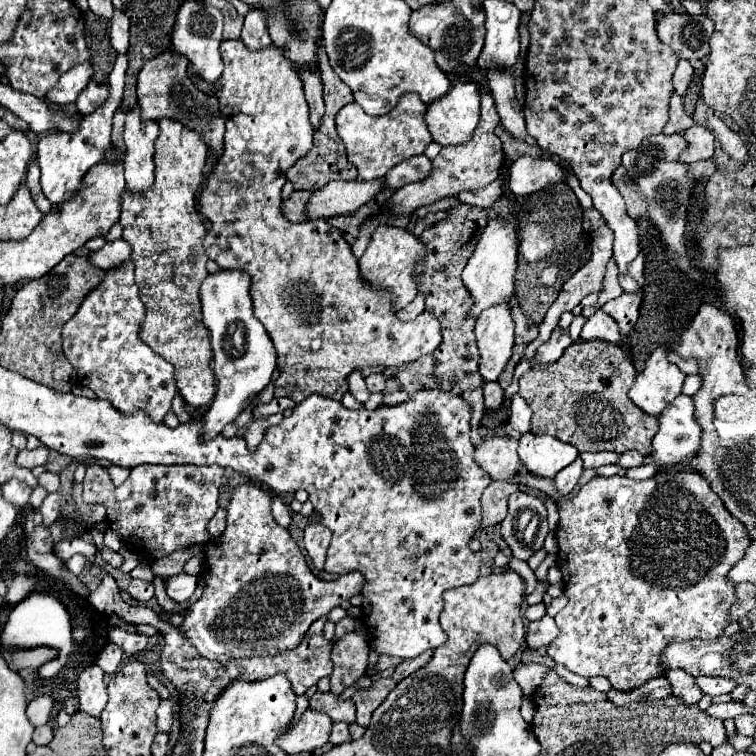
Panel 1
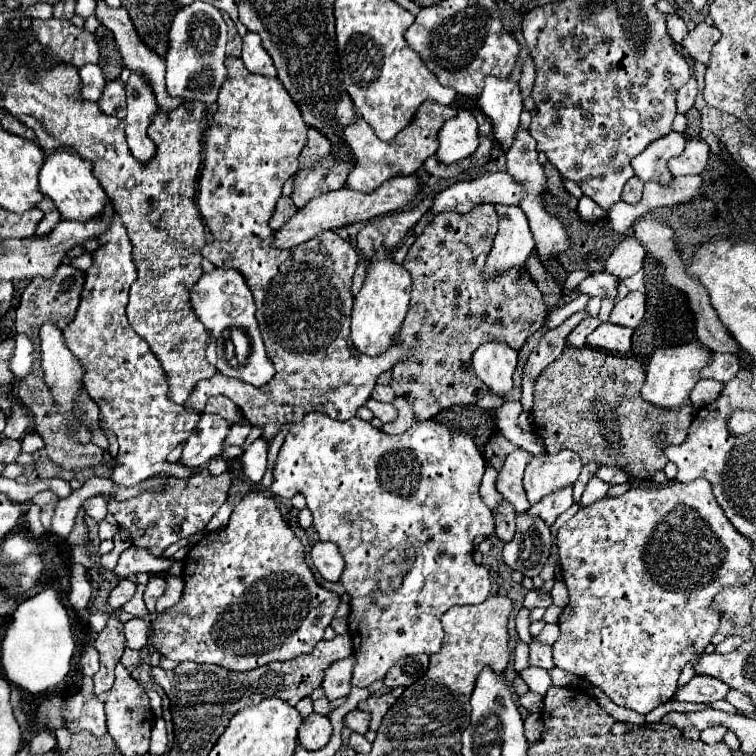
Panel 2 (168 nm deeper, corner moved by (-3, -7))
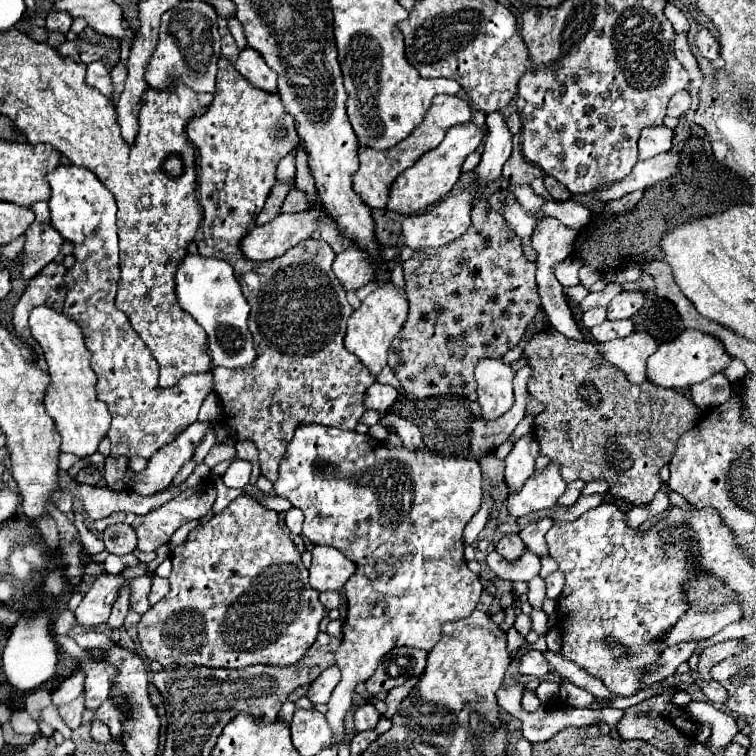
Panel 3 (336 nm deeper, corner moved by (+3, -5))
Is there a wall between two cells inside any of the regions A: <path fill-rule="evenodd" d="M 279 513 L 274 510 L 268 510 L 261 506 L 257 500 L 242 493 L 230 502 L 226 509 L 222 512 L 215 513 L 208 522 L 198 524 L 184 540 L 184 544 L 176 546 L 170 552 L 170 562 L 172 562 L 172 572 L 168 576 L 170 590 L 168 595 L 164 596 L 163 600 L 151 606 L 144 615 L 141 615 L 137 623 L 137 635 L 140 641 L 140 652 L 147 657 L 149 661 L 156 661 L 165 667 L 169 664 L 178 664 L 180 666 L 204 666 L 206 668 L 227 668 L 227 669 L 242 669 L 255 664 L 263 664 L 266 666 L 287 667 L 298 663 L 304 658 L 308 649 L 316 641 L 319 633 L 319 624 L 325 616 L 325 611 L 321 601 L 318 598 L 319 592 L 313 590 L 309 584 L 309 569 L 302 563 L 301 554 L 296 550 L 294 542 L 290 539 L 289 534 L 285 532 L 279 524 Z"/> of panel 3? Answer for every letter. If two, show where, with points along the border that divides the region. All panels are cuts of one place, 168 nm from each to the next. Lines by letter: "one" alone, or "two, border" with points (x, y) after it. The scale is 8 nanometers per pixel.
A: one

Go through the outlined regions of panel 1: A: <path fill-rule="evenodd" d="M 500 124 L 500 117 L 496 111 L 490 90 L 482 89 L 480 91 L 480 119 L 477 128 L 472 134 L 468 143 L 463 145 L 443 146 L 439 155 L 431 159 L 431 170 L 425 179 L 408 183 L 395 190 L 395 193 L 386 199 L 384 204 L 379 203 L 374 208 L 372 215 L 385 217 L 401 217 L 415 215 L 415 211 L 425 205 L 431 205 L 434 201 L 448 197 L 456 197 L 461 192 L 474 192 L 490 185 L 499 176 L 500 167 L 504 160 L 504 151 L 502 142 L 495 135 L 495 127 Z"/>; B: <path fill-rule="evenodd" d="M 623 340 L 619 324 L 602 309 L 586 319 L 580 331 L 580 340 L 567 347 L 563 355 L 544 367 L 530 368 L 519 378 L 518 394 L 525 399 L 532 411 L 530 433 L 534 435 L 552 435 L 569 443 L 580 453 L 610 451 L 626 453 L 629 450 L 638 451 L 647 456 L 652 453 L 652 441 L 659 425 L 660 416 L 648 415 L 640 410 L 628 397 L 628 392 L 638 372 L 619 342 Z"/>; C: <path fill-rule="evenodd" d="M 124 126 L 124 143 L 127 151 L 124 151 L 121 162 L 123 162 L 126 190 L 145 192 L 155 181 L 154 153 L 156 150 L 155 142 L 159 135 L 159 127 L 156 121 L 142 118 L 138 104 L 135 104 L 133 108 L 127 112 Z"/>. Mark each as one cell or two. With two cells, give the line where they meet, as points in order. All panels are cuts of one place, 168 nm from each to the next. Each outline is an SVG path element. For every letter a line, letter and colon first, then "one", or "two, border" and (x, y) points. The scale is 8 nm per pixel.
A: one
B: two, border (580, 340), (599, 339), (618, 344)
C: one

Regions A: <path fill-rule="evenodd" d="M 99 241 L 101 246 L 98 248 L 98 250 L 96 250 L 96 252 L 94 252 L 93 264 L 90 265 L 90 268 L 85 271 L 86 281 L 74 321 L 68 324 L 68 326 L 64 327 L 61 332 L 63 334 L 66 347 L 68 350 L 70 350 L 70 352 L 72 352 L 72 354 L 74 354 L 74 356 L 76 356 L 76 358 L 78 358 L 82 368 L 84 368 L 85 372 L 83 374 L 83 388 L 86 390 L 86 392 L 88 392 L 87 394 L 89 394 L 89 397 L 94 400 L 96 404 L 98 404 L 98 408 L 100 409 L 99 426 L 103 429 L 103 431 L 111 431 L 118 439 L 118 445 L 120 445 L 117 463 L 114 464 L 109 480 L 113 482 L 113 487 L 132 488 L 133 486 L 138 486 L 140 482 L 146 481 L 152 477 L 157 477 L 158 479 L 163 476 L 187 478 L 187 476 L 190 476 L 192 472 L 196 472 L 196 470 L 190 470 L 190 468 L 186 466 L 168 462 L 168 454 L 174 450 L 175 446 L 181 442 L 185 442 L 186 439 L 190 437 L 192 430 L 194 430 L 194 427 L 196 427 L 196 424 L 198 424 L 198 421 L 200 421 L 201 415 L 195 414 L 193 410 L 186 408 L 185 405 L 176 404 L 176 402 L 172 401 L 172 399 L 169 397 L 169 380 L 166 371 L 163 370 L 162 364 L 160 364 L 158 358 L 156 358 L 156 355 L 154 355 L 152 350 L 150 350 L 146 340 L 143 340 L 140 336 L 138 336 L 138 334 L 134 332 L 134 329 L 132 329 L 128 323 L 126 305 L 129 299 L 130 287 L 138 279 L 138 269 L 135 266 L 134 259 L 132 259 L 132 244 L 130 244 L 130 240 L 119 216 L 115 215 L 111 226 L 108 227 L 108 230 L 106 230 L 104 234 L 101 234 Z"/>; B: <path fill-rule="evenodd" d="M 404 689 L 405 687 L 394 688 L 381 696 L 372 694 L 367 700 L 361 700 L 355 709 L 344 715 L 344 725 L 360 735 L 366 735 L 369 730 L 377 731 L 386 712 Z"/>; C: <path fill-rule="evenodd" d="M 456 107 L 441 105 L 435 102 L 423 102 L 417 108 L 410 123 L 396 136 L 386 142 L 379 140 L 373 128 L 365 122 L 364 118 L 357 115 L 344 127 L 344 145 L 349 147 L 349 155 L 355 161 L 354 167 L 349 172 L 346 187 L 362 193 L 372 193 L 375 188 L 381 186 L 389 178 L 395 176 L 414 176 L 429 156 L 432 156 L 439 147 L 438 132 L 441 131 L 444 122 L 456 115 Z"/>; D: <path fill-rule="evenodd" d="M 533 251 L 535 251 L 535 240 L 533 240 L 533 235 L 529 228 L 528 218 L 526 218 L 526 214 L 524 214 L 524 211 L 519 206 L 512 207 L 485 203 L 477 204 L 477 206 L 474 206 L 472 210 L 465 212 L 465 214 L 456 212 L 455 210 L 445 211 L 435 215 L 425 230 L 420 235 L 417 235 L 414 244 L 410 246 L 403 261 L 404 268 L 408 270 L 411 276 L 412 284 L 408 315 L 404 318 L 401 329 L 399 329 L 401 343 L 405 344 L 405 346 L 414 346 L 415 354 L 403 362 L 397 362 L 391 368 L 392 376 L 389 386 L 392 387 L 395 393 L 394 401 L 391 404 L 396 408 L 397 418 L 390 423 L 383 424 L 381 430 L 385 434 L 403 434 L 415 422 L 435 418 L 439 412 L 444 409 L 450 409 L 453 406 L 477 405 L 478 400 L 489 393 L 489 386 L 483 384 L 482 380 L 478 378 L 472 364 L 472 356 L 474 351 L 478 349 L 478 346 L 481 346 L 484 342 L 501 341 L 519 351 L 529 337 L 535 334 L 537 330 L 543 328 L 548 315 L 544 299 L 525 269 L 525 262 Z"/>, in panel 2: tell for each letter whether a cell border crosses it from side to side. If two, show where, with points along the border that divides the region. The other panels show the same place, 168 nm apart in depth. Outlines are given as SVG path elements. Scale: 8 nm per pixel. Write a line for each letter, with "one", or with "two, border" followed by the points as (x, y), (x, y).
A: one
B: two, border (356, 708), (365, 711), (369, 715), (369, 729)
C: one
D: two, border (495, 205), (498, 227), (485, 257), (481, 277), (493, 279), (514, 266), (524, 267)

